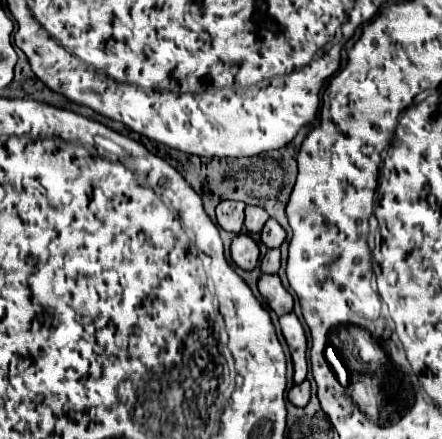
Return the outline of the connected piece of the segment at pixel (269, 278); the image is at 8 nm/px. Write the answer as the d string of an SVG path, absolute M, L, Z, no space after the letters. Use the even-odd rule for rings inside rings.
M260 275L260 281L258 281L258 291L260 295L264 297L266 305L278 315L286 315L286 313L292 313L292 295L282 287L280 283L280 277L278 275Z

